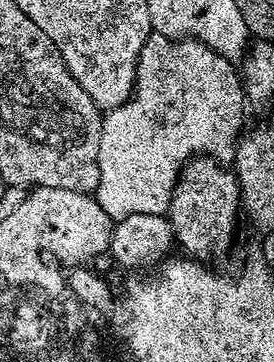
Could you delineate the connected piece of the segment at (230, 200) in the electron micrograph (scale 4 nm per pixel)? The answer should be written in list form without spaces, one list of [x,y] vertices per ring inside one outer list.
[[[197,155],[185,163],[172,191],[166,216],[175,235],[175,242],[185,247],[189,256],[208,261],[211,255],[224,255],[232,247],[236,218],[241,218],[240,184],[235,174],[207,155]]]

